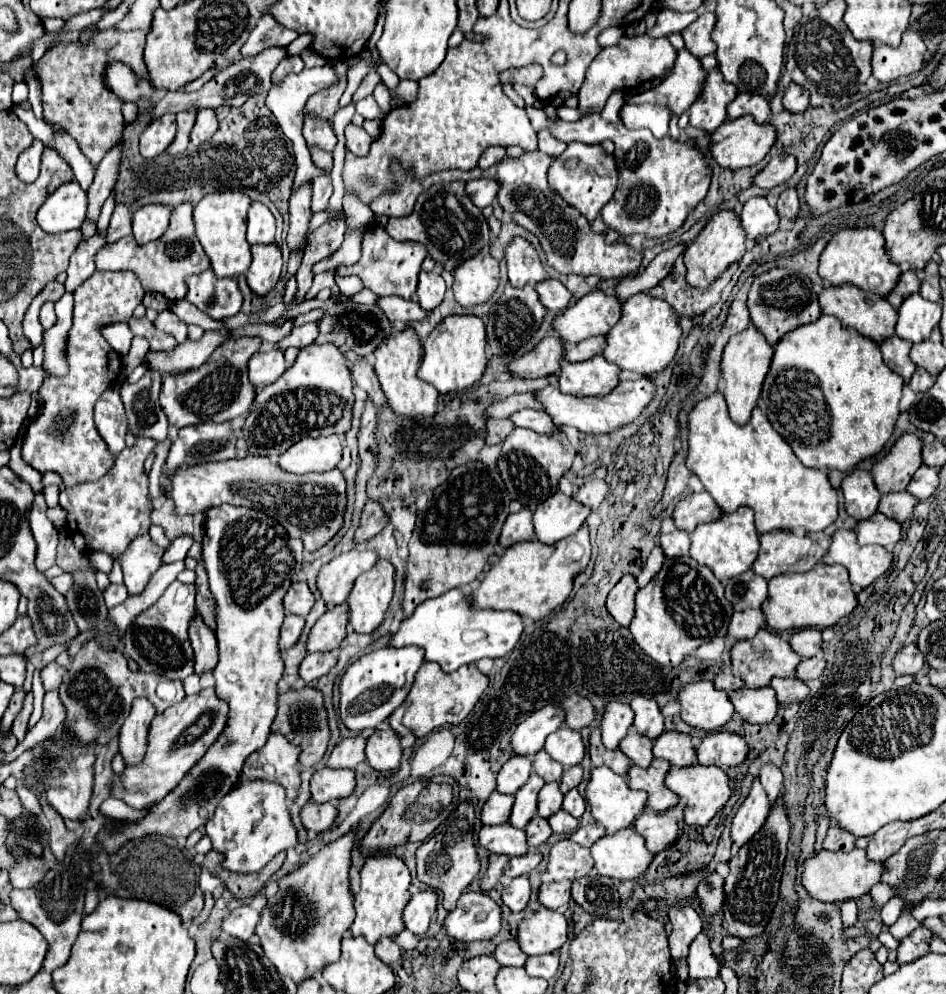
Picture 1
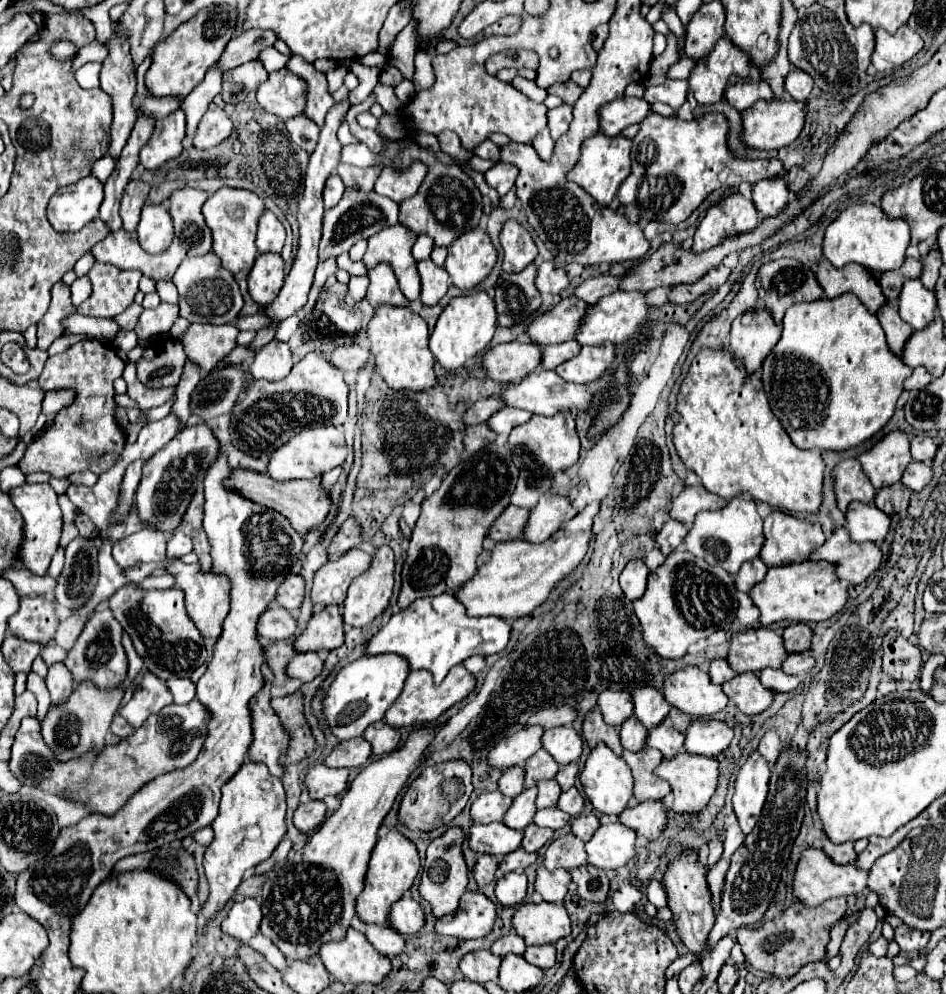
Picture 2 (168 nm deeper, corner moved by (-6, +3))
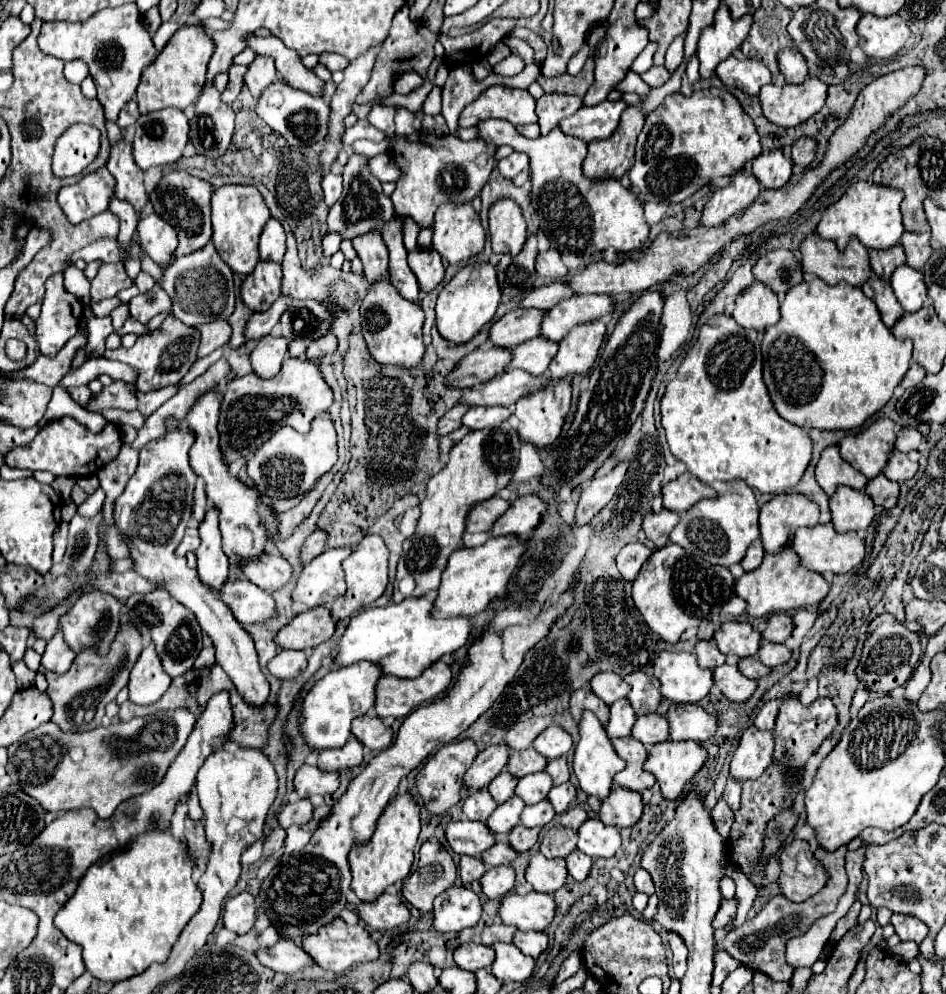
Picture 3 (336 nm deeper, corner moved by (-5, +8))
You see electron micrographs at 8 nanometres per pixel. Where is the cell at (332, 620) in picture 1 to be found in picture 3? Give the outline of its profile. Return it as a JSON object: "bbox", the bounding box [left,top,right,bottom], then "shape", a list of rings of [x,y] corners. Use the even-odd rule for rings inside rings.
{"bbox":[276,606,336,650],"shape":[[[318,606],[298,614],[288,626],[284,626],[276,640],[280,648],[290,650],[306,650],[314,648],[332,638],[336,630],[336,620],[332,618],[326,606]]]}

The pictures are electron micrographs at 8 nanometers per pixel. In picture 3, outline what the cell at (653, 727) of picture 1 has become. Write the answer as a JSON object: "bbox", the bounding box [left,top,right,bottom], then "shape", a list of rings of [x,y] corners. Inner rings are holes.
{"bbox":[624,670,662,716],"shape":[[[636,670],[636,672],[628,674],[624,680],[632,688],[630,694],[628,694],[628,700],[630,700],[632,708],[634,708],[634,712],[638,716],[654,714],[658,710],[658,706],[660,706],[660,700],[662,700],[658,678],[648,676],[642,670]]]}

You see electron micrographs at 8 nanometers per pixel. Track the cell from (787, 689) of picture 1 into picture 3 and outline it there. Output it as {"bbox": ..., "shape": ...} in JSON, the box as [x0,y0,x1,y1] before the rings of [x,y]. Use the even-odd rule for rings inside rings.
{"bbox":[738,656,772,680],"shape":[[[754,656],[754,658],[746,658],[746,660],[740,660],[740,662],[738,662],[738,668],[740,668],[740,672],[742,672],[744,676],[748,676],[748,678],[752,678],[752,680],[762,678],[762,676],[768,676],[768,674],[772,672],[772,668],[764,666],[756,656]]]}

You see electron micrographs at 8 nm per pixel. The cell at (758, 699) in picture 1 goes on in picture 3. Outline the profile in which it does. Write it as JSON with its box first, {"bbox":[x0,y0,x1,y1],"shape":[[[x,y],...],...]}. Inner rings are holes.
{"bbox":[714,664,758,702],"shape":[[[722,664],[714,670],[714,682],[730,702],[746,702],[758,688],[756,680],[742,676],[738,664]]]}

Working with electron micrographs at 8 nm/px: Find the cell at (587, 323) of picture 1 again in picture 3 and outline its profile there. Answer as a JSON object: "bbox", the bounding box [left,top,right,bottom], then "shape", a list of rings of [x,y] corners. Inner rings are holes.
{"bbox":[490,308,546,348],"shape":[[[516,308],[502,316],[490,328],[490,340],[502,348],[514,348],[540,334],[542,318],[546,310],[540,308]]]}

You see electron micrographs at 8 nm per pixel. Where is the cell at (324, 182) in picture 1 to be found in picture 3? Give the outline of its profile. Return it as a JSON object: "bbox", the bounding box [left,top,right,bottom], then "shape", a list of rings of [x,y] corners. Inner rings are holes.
{"bbox":[322,172,342,206],"shape":[[[328,172],[324,178],[322,178],[322,190],[324,190],[324,200],[328,206],[332,206],[340,194],[342,194],[342,174],[332,174]]]}

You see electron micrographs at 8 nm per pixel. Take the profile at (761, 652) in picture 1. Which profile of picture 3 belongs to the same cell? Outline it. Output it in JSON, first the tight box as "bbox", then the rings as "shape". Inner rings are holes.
{"bbox":[714,622,762,658],"shape":[[[726,622],[720,626],[714,638],[722,654],[738,658],[756,656],[762,642],[762,634],[748,622]]]}

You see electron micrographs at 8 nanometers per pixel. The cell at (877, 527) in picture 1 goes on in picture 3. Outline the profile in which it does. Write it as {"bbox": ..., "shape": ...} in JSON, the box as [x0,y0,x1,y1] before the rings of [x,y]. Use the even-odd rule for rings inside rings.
{"bbox":[830,488,876,532],"shape":[[[838,488],[838,492],[830,498],[830,512],[832,524],[838,532],[866,530],[876,518],[872,498],[866,492],[852,488]]]}

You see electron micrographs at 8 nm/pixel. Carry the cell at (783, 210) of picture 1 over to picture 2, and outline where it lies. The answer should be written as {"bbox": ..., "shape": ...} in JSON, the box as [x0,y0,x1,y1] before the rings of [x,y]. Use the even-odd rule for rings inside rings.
{"bbox":[787,167,809,193],"shape":[[[791,167],[787,171],[787,183],[793,193],[799,193],[807,185],[807,181],[809,181],[809,173],[803,167]]]}

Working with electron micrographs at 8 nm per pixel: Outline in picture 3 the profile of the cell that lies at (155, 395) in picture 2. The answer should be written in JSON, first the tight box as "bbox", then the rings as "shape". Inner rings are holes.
{"bbox":[88,380,138,410],"shape":[[[114,380],[110,386],[104,386],[100,392],[100,400],[92,400],[88,404],[88,410],[102,410],[102,408],[122,408],[122,410],[136,410],[138,398],[136,398],[136,384]]]}

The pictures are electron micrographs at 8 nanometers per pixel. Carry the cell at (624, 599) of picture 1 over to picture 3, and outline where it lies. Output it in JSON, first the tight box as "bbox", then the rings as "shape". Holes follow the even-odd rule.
{"bbox":[616,542,652,582],"shape":[[[632,542],[632,544],[626,544],[620,554],[616,556],[616,564],[618,564],[618,570],[622,574],[624,580],[628,582],[634,582],[636,576],[640,574],[640,568],[642,564],[650,558],[652,550],[646,548],[642,542]]]}

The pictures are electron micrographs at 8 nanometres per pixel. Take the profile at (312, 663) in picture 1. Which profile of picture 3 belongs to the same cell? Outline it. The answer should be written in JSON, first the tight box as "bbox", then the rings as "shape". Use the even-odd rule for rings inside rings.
{"bbox":[268,650,308,680],"shape":[[[280,650],[274,660],[270,660],[268,670],[280,678],[280,680],[290,680],[302,674],[302,670],[308,664],[308,656],[304,652],[294,652],[294,650]]]}

